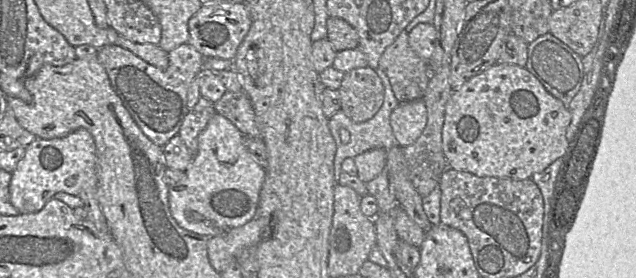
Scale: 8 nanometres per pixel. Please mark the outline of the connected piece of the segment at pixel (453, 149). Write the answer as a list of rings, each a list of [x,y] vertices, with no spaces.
[[[495,64],[483,73],[471,78],[460,89],[452,92],[445,109],[445,119],[442,130],[442,146],[447,161],[447,169],[466,171],[478,177],[510,178],[513,180],[530,179],[533,175],[543,172],[555,160],[562,157],[568,148],[566,131],[571,122],[571,113],[563,103],[552,96],[525,67],[512,64]]]

